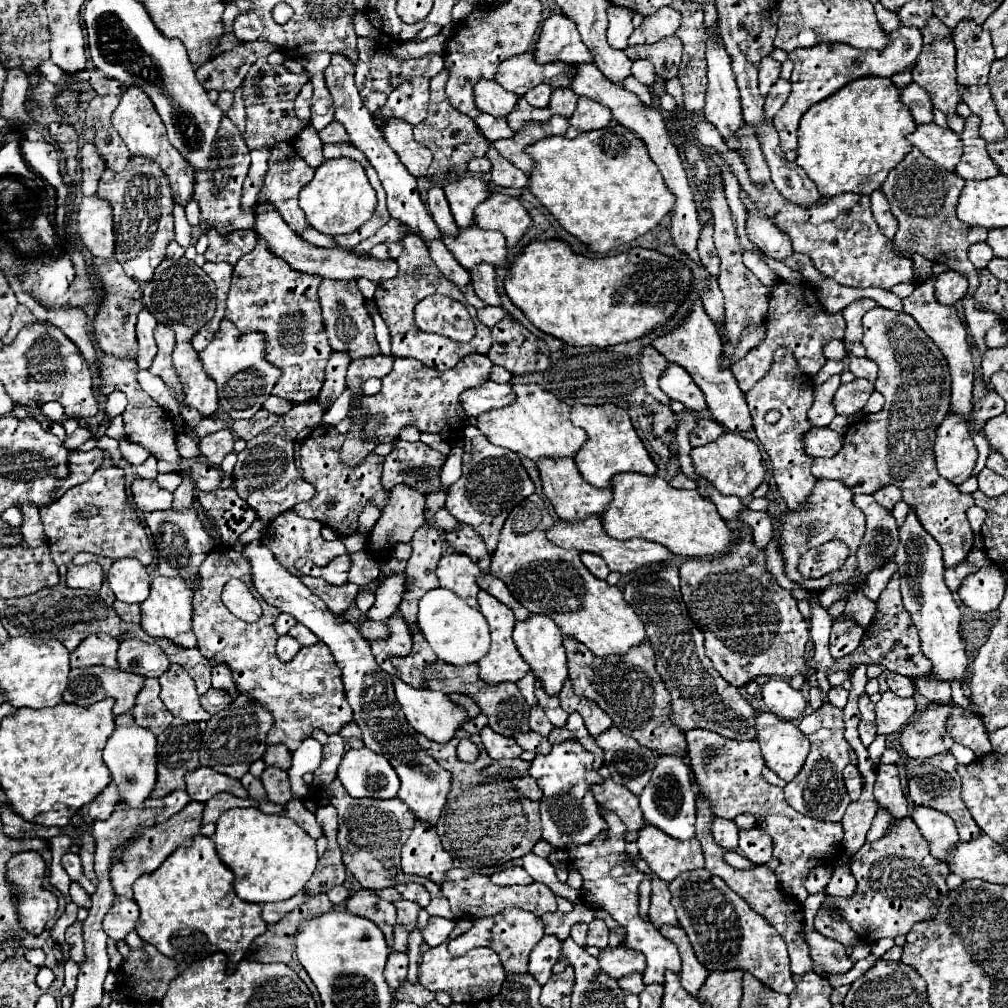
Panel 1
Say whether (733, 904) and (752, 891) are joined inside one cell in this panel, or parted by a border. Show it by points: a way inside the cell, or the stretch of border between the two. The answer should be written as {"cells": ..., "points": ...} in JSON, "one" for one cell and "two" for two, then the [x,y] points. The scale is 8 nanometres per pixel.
{"cells":"two","points":[[704,867],[715,876],[725,880],[753,910],[764,916],[764,919],[767,919],[768,923],[783,936],[788,948],[790,962]]}

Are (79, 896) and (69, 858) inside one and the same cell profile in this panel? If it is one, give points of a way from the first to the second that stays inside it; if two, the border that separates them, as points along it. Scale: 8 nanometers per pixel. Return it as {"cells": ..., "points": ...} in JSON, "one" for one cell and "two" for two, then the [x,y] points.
{"cells":"two","points":[[71,880],[76,880],[77,882],[79,882],[79,884],[87,891],[87,894],[90,895]]}

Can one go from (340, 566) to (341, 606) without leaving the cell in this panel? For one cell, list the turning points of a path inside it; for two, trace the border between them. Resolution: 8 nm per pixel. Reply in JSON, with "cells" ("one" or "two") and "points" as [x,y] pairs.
{"cells":"two","points":[[300,573],[302,575],[309,575],[322,578],[324,579],[324,581],[327,581],[329,584],[335,586],[346,584],[348,581]]}

